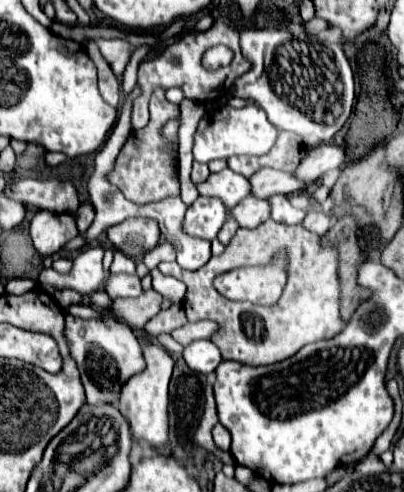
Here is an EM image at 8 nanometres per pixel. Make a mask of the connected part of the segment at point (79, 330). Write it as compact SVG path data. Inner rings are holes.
M66 315L64 337L68 339L68 349L82 375L82 385L86 389L86 401L96 403L116 403L122 385L136 373L140 373L146 363L142 357L140 343L134 331L114 315L102 315L100 319L80 319Z

